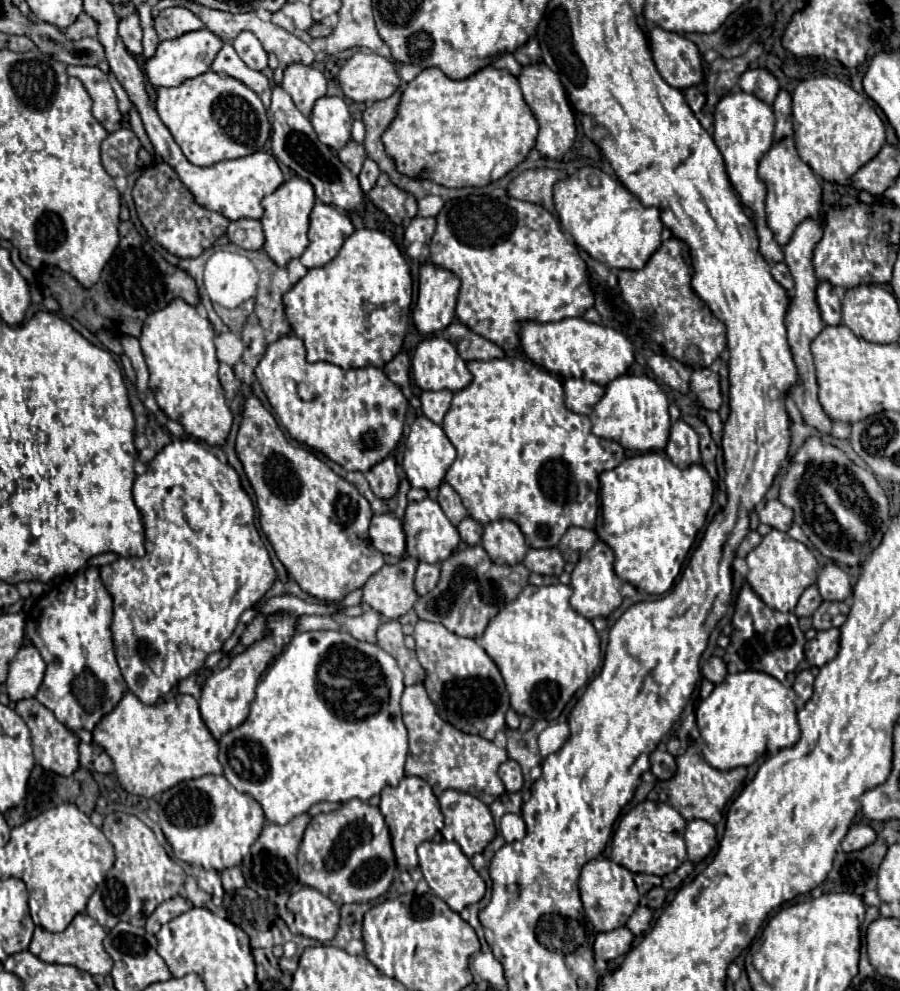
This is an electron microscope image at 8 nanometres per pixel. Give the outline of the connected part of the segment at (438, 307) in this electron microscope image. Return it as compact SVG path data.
M423 264L413 322L419 332L431 334L447 328L455 316L459 278L437 264Z

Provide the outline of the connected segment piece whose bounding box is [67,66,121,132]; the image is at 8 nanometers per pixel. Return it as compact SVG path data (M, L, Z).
M69 66L67 72L83 82L91 100L93 100L93 116L103 124L107 132L115 132L121 128L121 112L117 108L117 98L107 76L99 68L87 66Z

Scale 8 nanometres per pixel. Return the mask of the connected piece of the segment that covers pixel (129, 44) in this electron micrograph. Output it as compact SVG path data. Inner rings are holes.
M131 14L131 16L127 16L125 20L119 22L119 36L121 36L125 48L127 48L133 56L137 56L137 54L143 52L143 48L141 48L143 28L141 28L141 24L139 24L139 16L137 16L137 14Z

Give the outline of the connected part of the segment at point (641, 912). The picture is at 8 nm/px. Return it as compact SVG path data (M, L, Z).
M639 906L639 908L633 912L633 916L629 918L627 928L629 928L635 936L639 936L639 934L643 934L643 932L649 930L651 918L653 918L653 912L651 912L647 906Z

